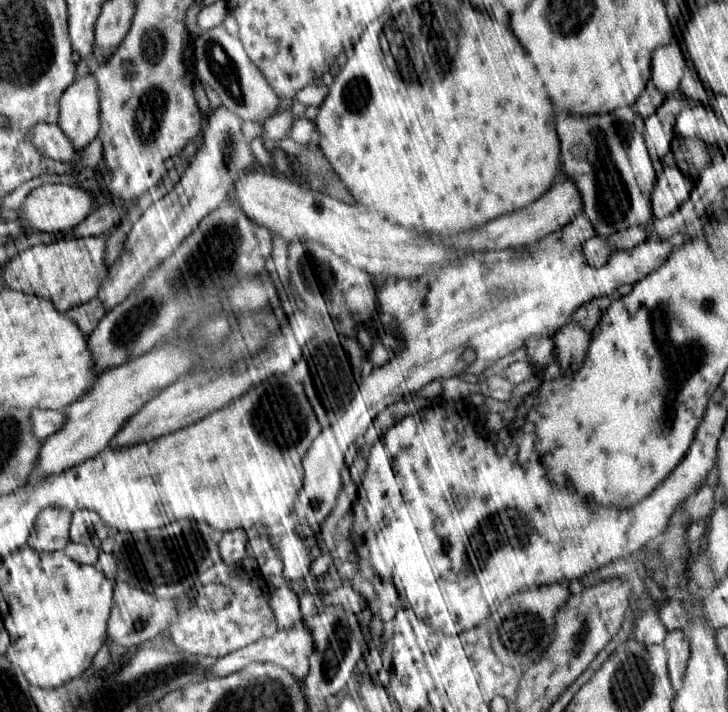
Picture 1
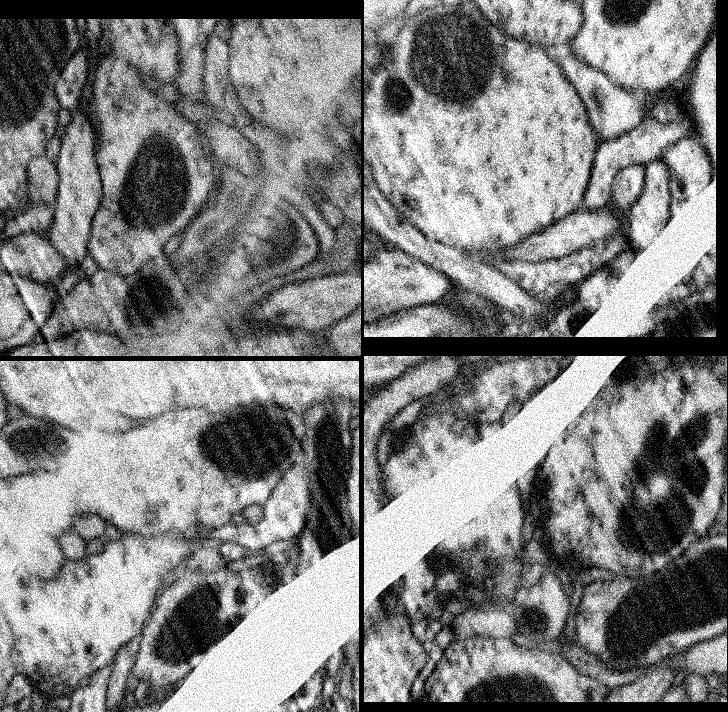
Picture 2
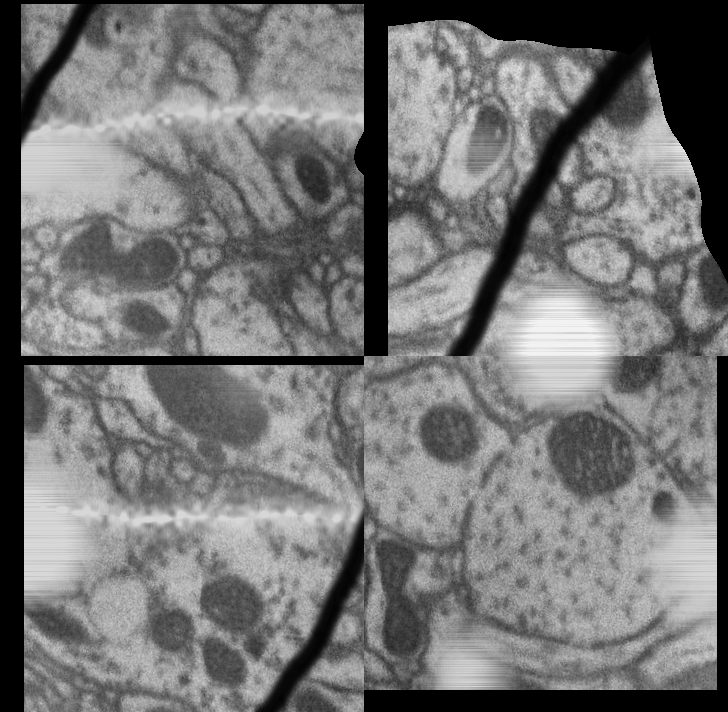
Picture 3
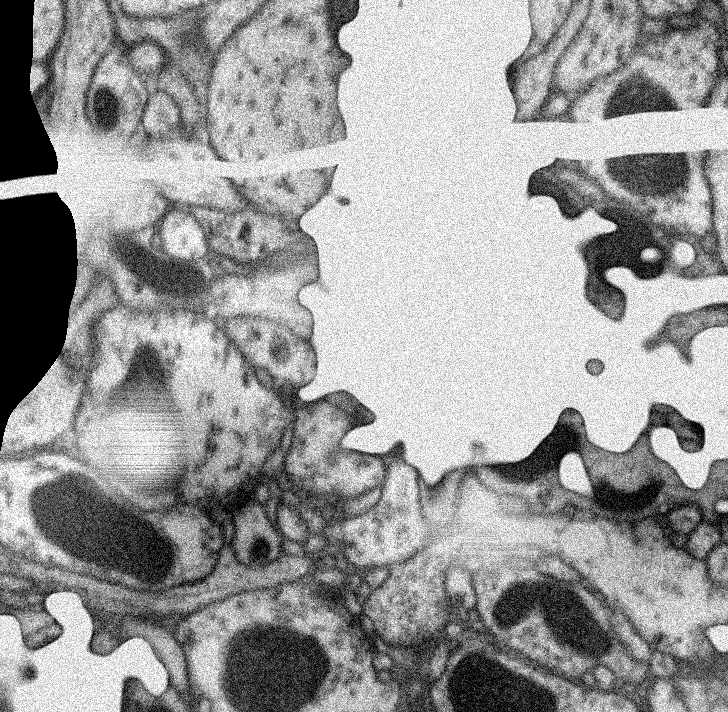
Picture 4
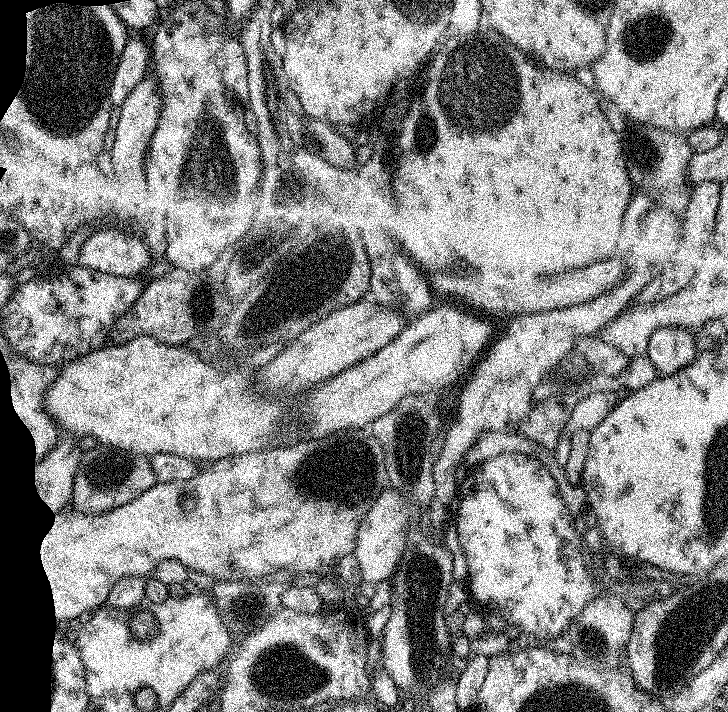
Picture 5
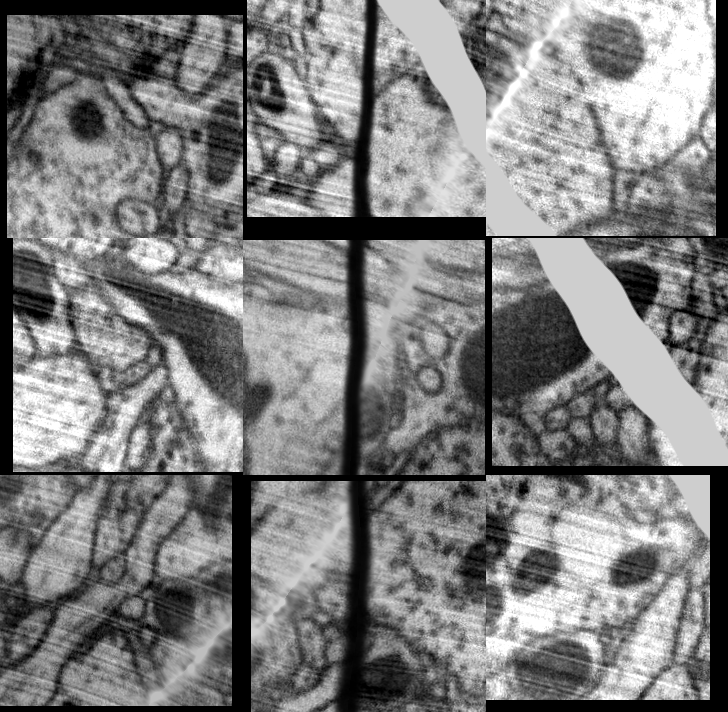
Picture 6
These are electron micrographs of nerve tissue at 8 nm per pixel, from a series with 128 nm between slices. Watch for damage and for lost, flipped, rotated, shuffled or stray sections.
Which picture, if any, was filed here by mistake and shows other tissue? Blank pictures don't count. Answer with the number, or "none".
none

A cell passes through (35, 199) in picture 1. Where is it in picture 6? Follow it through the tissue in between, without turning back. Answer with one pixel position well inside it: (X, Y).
(149, 253)

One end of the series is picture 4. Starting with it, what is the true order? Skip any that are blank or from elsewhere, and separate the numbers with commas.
4, 2, 5, 1, 3, 6

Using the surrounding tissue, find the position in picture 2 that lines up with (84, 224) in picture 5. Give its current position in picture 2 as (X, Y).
(17, 222)

